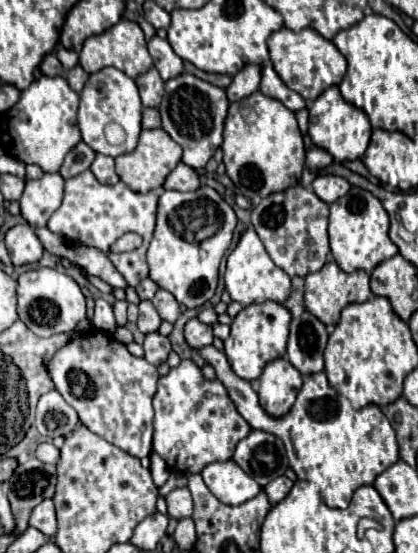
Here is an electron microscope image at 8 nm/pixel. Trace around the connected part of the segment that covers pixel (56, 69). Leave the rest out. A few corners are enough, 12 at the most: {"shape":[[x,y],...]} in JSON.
{"shape":[[54,54],[42,58],[40,70],[46,76],[64,76],[66,70]]}

